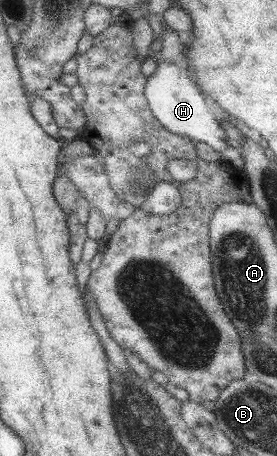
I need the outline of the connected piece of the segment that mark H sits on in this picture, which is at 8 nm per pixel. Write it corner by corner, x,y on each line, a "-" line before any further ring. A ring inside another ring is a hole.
164,60
156,62
154,72
145,79
143,94
151,114
166,131
174,135
189,137
193,142
200,141
209,145
220,154
221,159
226,163
239,170
242,169
243,157
239,153
239,149
225,142
218,114
209,100
196,87
186,68

